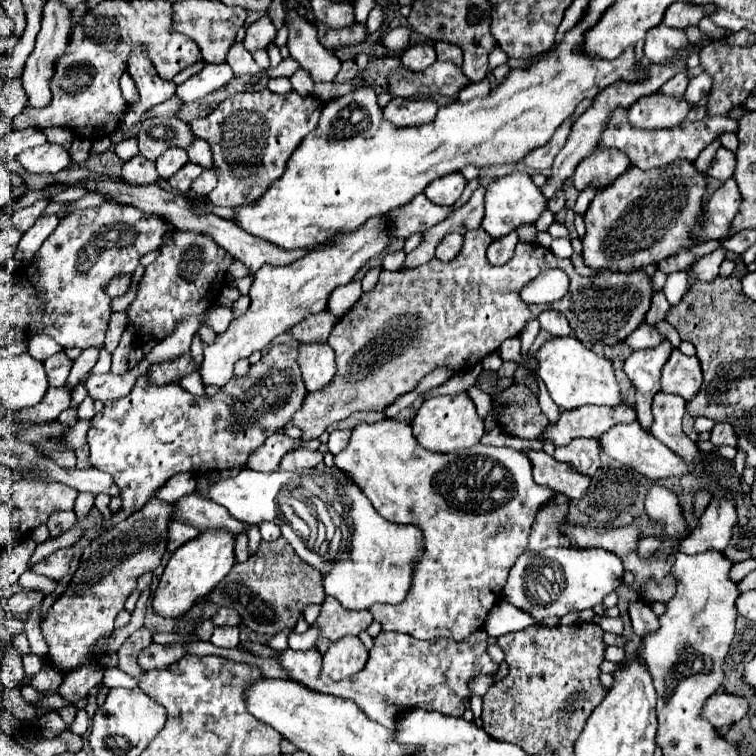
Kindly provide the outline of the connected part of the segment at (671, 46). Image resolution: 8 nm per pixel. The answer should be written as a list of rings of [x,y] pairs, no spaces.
[[[658,24],[646,34],[644,54],[648,62],[662,64],[662,62],[670,62],[682,48],[686,48],[686,44],[688,40],[682,30]]]

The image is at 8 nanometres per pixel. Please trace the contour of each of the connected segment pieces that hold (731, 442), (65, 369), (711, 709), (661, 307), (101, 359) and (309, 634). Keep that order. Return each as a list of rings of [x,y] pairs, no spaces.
[[[716,424],[712,428],[712,432],[710,432],[710,442],[714,444],[714,450],[718,450],[720,446],[736,446],[734,430],[730,430],[730,426]]]
[[[58,352],[58,354],[50,356],[48,360],[44,360],[44,368],[46,368],[46,374],[48,374],[50,386],[62,386],[64,376],[70,374],[72,360],[68,360],[64,352]]]
[[[716,692],[706,700],[702,708],[702,718],[708,720],[716,730],[720,730],[722,726],[732,726],[738,718],[744,718],[746,712],[748,702],[744,698],[726,692]]]
[[[658,292],[658,294],[652,298],[652,306],[650,306],[648,314],[646,314],[646,322],[650,322],[650,324],[654,326],[656,322],[664,320],[664,316],[666,316],[668,308],[670,308],[670,304],[668,304],[666,296],[664,296],[662,292]]]
[[[105,349],[99,354],[98,360],[92,368],[94,374],[106,374],[111,372],[111,354]]]
[[[312,625],[302,634],[292,632],[292,634],[290,634],[290,638],[288,638],[288,646],[290,646],[290,648],[294,648],[294,650],[306,650],[306,648],[314,648],[319,636],[319,628]]]

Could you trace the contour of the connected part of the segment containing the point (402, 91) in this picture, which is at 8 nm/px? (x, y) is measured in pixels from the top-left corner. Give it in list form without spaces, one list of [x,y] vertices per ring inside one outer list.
[[[436,60],[426,70],[414,74],[406,68],[396,68],[388,74],[388,86],[392,96],[400,98],[434,98],[434,96],[450,96],[456,98],[462,88],[466,88],[470,80],[464,76],[462,68],[454,62]]]

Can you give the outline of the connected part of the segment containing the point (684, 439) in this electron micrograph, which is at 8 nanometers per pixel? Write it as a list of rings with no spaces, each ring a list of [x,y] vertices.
[[[658,392],[652,402],[652,414],[654,414],[654,426],[652,434],[670,446],[674,452],[678,452],[686,462],[694,462],[694,458],[700,458],[700,452],[692,440],[682,432],[682,416],[684,416],[684,398],[678,398],[674,394]]]

